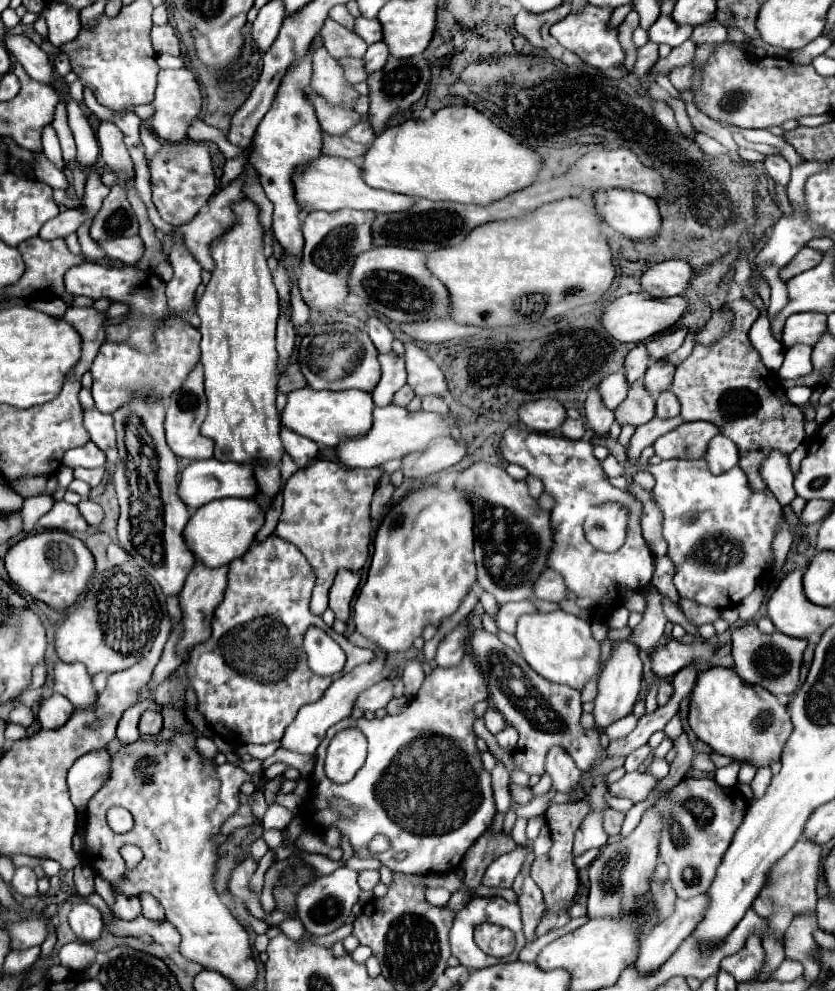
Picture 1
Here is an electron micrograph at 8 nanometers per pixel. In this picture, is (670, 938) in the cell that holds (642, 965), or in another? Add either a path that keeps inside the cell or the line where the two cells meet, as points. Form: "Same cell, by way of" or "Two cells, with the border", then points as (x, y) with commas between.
Same cell, by way of (670, 942)

